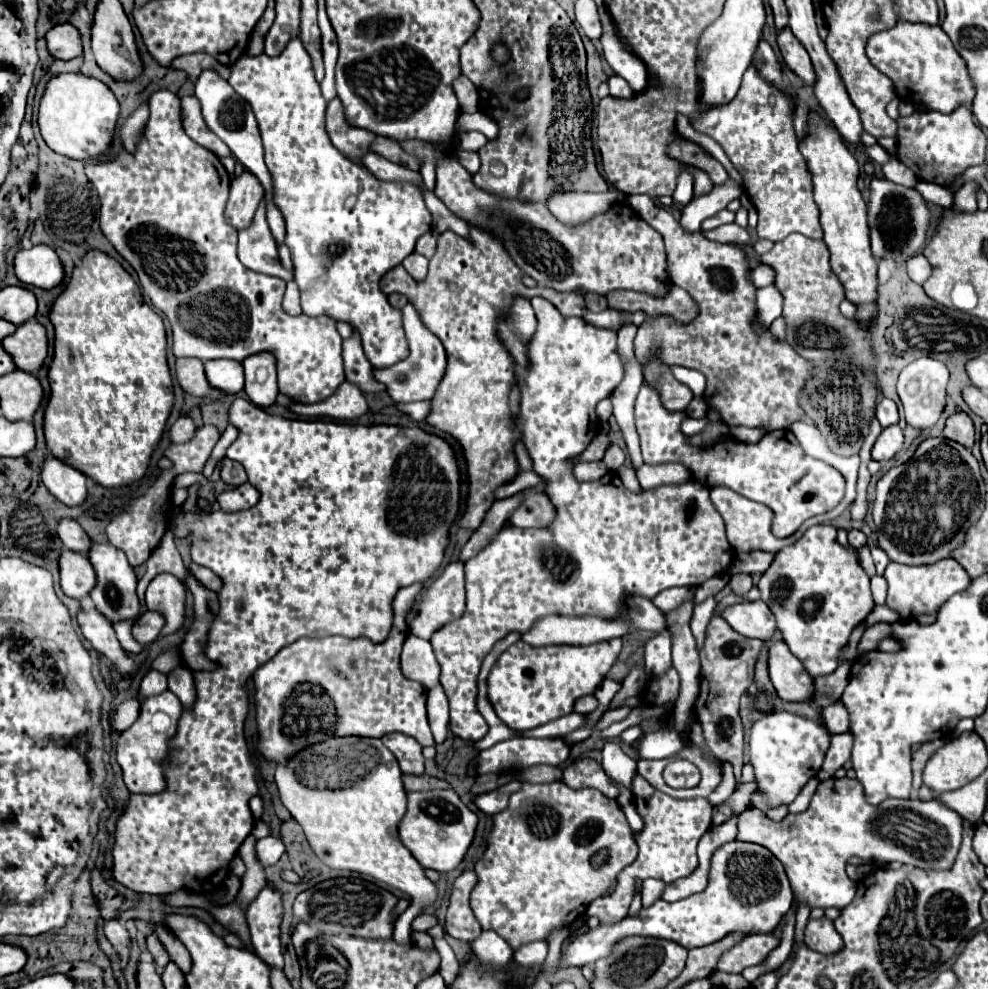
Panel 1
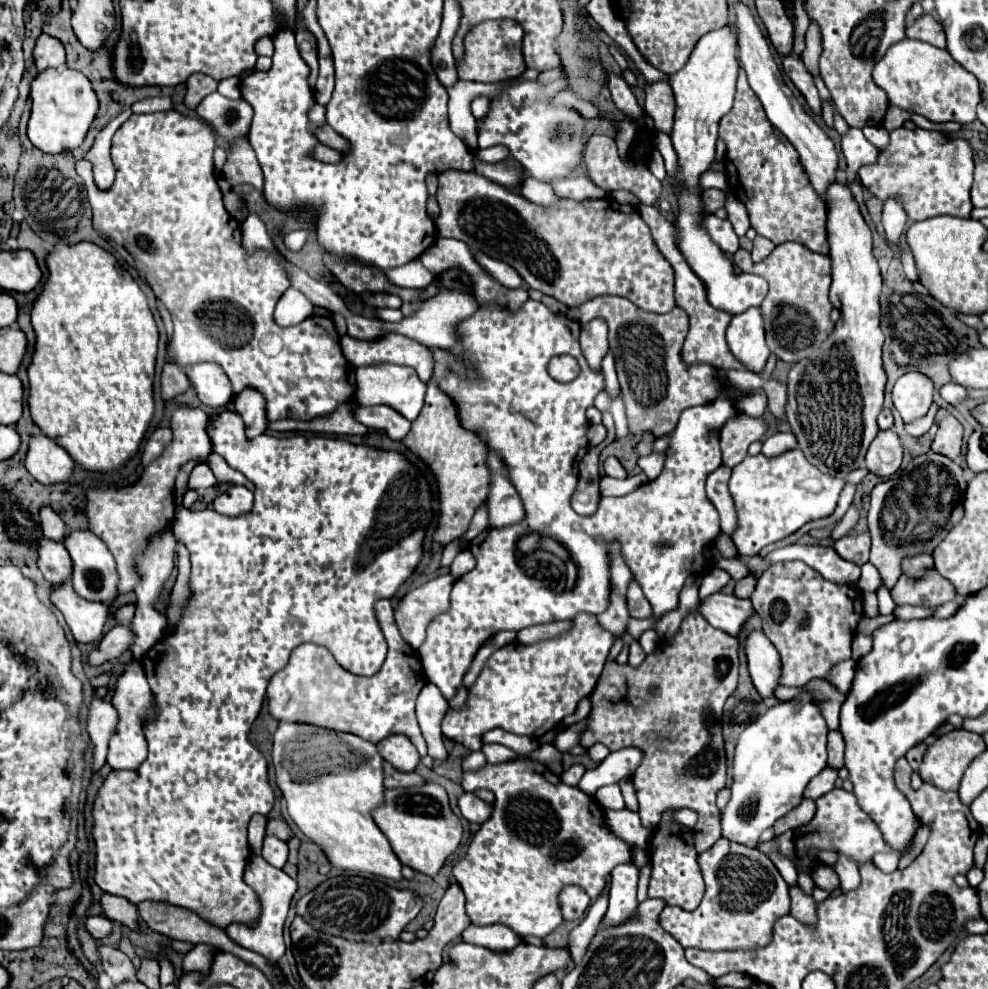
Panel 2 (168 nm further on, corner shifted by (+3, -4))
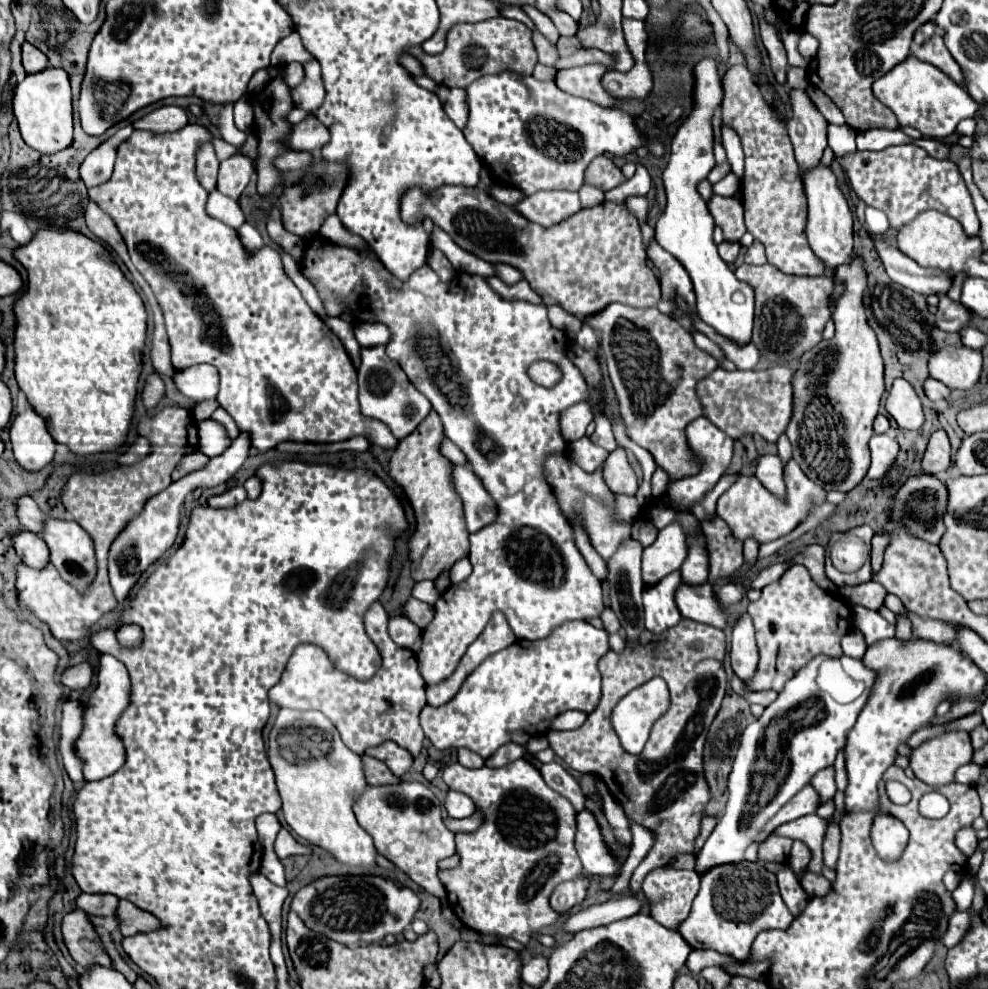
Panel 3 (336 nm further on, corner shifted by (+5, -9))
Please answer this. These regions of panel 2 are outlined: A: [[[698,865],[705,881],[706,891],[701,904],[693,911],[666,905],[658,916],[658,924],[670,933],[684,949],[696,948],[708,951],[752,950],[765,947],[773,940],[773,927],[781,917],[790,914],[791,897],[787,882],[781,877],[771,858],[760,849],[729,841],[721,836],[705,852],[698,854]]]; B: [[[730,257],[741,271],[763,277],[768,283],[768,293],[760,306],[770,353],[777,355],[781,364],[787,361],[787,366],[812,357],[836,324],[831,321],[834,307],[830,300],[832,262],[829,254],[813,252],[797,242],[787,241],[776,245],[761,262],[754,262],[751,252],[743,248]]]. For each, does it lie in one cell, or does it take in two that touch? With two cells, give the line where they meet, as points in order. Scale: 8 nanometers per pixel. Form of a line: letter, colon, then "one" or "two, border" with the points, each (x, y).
A: one
B: one

